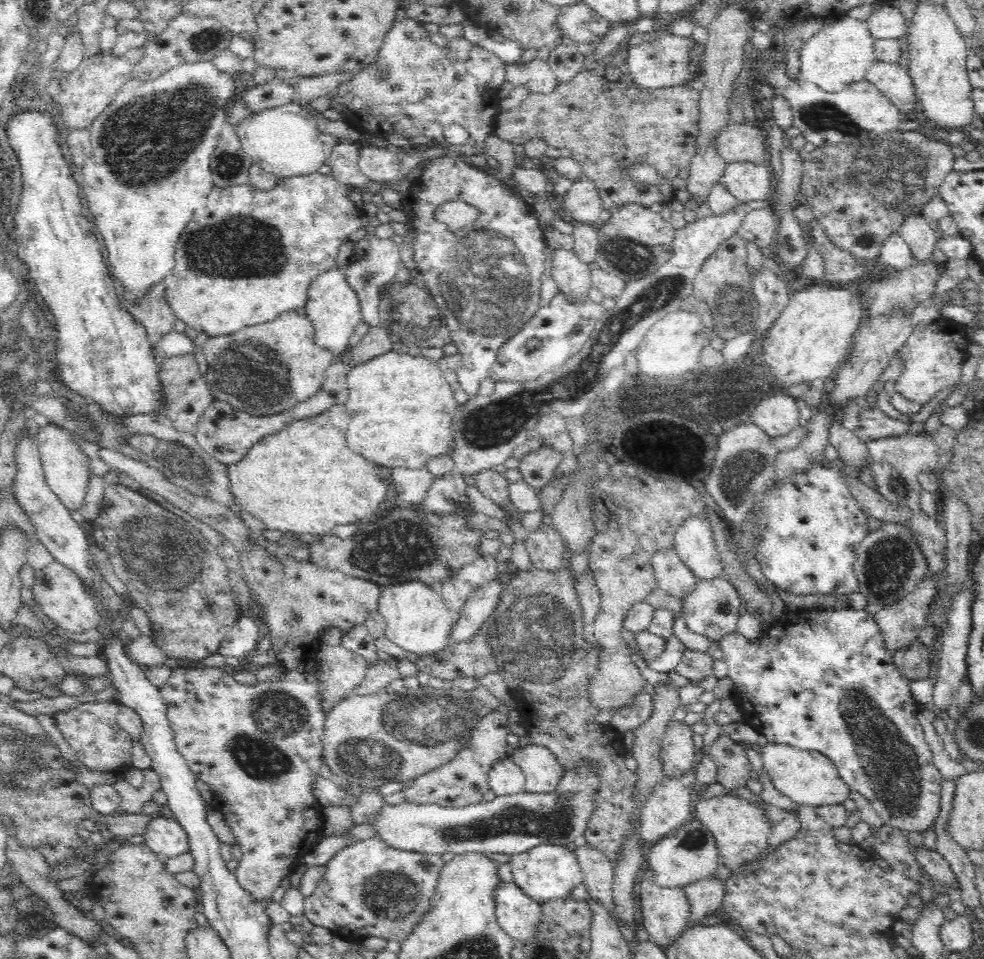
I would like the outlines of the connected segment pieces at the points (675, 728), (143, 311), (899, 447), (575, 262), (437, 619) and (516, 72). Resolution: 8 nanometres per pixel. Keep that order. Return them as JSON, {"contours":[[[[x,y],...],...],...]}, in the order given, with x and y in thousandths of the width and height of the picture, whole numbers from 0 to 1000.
{"contours":[[[[683,750],[679,754],[671,782],[677,808],[691,811],[698,803],[706,801],[710,785],[705,778],[705,764],[694,751]]],[[[167,291],[159,293],[140,313],[128,322],[149,343],[151,352],[167,351],[177,345],[180,330],[168,310]]],[[[922,450],[917,455],[884,459],[881,461],[881,469],[887,481],[884,489],[894,515],[927,533],[935,531],[935,516],[937,514],[936,505],[933,501],[935,492],[954,493],[953,469],[949,463],[948,454],[939,450],[932,453]]],[[[562,261],[560,285],[567,304],[585,319],[598,315],[603,294],[601,278],[589,273],[581,261]]],[[[425,604],[387,610],[384,637],[392,648],[391,663],[424,683],[457,675],[456,661],[463,643],[452,632],[446,615]]],[[[547,59],[535,60],[529,67],[511,66],[513,84],[537,89],[541,97],[559,98],[569,87],[558,66]]]]}

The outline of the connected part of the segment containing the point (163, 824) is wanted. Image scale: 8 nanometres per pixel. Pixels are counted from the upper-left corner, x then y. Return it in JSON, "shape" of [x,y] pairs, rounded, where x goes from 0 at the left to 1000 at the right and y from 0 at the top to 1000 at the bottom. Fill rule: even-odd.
{"shape":[[[162,851],[152,855],[145,872],[146,881],[165,896],[177,895],[193,886],[189,868],[183,862],[179,853]]]}

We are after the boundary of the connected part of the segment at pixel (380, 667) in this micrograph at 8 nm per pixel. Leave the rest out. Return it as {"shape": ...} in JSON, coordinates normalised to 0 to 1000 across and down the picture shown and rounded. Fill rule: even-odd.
{"shape":[[[403,687],[387,689],[373,697],[373,704],[370,709],[361,717],[361,724],[364,726],[376,726],[376,724],[388,723],[391,717],[400,709],[407,707],[407,699],[404,699]]]}

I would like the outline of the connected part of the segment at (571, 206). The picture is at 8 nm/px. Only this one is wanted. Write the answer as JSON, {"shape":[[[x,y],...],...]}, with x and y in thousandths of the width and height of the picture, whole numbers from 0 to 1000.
{"shape":[[[587,185],[572,206],[575,231],[585,234],[602,234],[609,229],[610,222],[615,219],[606,193],[597,185]]]}

